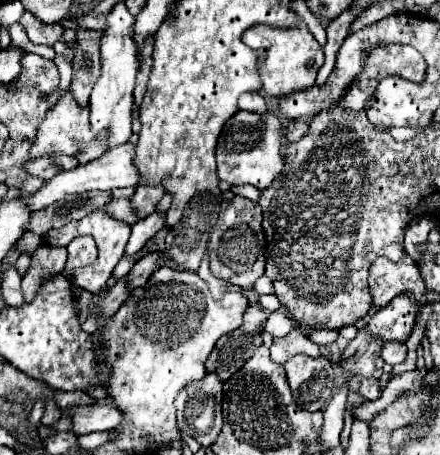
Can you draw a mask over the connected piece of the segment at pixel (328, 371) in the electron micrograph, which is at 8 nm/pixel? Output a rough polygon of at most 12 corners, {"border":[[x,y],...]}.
{"border":[[299,354],[283,368],[295,402],[323,410],[345,382],[323,356]]}

